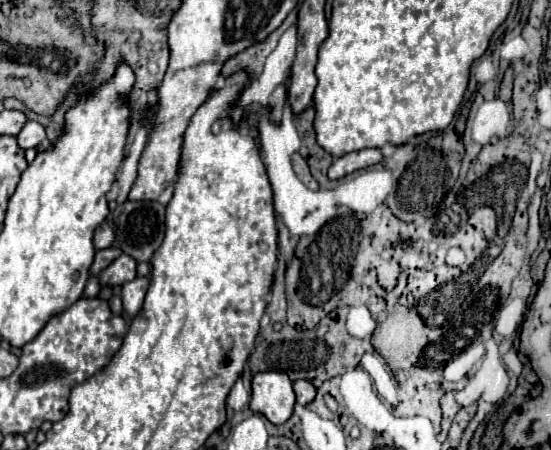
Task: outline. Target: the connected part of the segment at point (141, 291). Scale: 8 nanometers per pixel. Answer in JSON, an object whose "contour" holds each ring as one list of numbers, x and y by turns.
{"contour":[[136,277,134,281,128,281,122,285,122,301,124,301,124,311,132,317,136,311,140,311,140,303,144,301,146,289,148,289,150,277]]}

